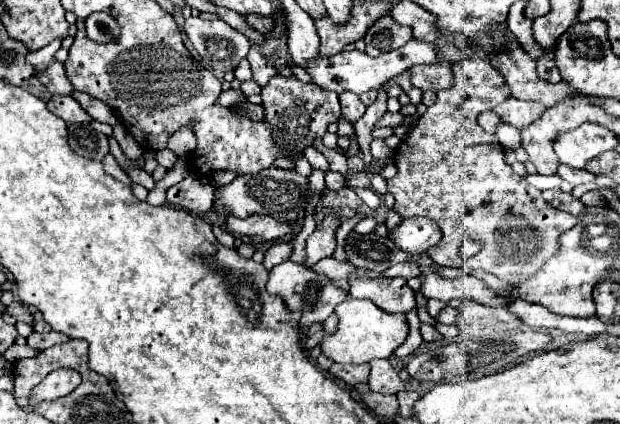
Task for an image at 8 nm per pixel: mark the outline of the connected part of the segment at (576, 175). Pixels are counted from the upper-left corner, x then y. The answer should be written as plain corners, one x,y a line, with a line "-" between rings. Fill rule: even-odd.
561,165
559,171
557,171
565,181
573,183
573,185
581,185
581,183
587,183
587,181
593,181
595,175
585,171
585,169
573,169
573,167
567,167
567,165

